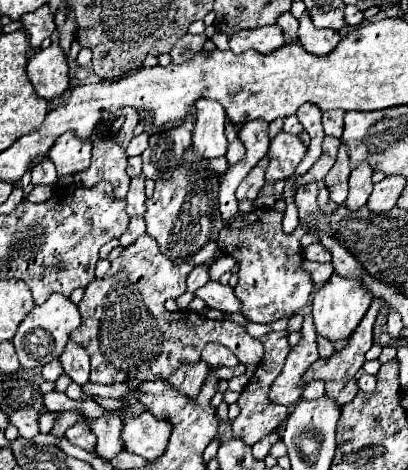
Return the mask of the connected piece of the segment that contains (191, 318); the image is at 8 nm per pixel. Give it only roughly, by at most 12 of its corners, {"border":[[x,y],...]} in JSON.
{"border":[[144,234],[86,286],[70,340],[90,382],[166,380],[224,342],[258,364],[228,320],[168,312],[186,292]]}

